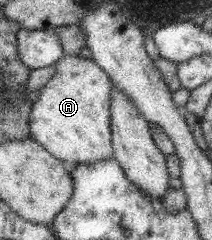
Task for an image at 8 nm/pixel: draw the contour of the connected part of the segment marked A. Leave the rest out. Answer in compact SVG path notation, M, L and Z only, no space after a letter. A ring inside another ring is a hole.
M82 55L62 56L58 59L56 73L42 85L40 96L30 113L31 139L36 141L42 148L64 163L72 165L92 164L98 161L105 161L114 157L112 150L111 133L111 94L113 83L109 75L91 58L84 58Z

